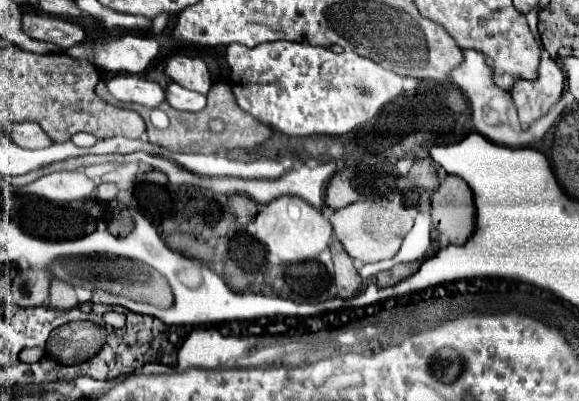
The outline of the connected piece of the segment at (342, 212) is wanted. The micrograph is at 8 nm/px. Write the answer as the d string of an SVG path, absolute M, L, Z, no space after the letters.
M367 200L367 202L353 202L345 208L337 208L329 218L329 222L333 226L335 238L343 244L345 252L351 258L361 262L377 262L393 258L397 254L405 234L413 226L413 216L403 204L395 204L389 200L385 200L385 204Z

